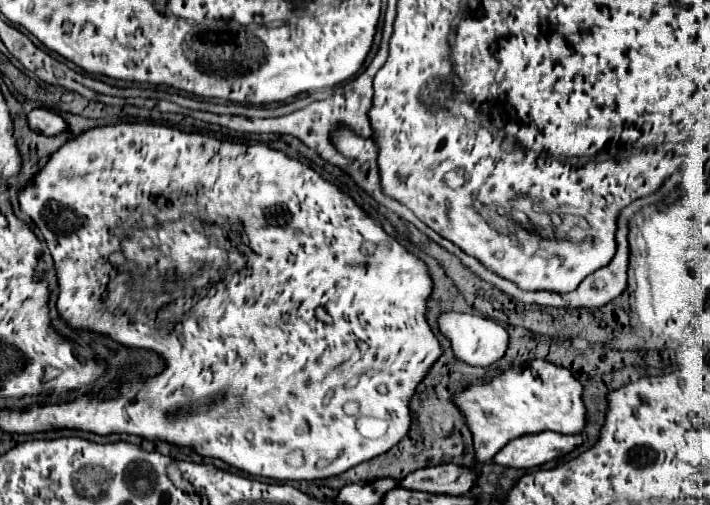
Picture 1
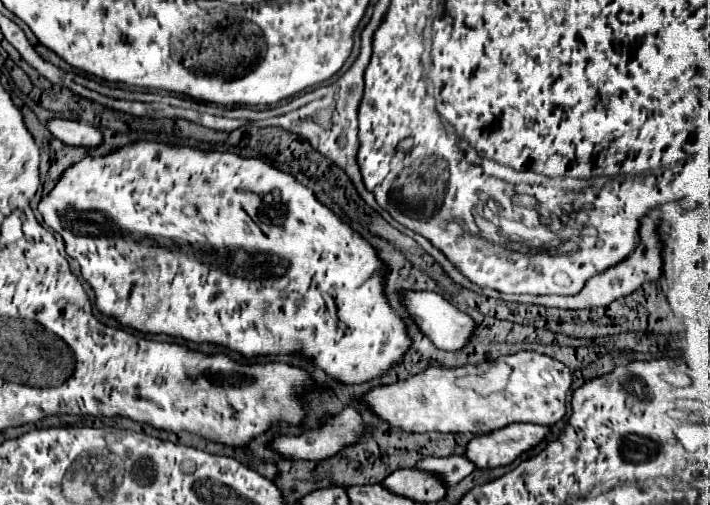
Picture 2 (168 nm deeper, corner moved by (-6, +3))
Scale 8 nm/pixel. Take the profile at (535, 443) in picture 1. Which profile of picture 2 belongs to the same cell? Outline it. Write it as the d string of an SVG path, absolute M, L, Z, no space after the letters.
M512 423L492 433L476 435L468 441L464 457L468 457L476 469L492 469L512 463L518 455L538 445L548 435L548 427L534 423Z

